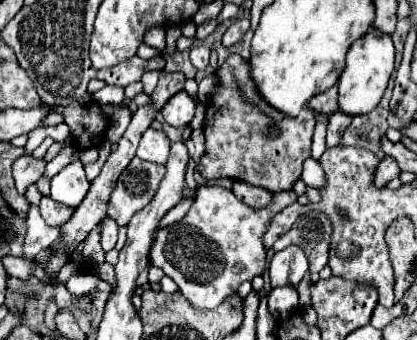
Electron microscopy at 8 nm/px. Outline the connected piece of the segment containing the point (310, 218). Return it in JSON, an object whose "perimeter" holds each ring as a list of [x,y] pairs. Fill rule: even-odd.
{"perimeter":[[[308,212],[274,242],[274,250],[278,252],[290,244],[298,244],[304,248],[308,256],[310,272],[320,272],[328,264],[330,238],[332,238],[332,224],[330,220],[326,220],[326,214]]]}

